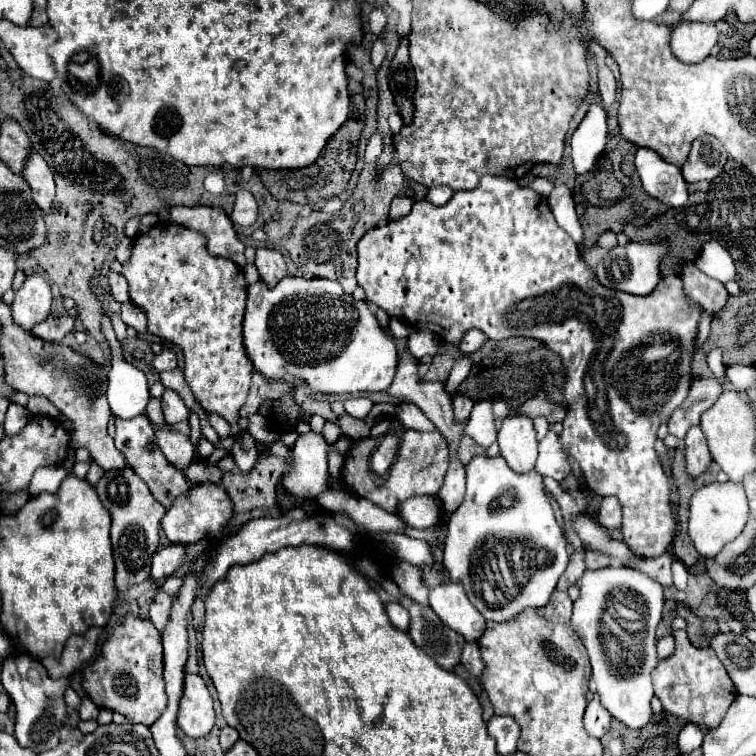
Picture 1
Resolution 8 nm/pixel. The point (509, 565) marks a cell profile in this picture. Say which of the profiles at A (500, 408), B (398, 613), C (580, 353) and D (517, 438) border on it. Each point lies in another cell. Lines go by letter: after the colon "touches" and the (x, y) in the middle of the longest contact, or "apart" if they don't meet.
A: apart
B: apart
C: touches (537, 472)
D: touches (511, 468)

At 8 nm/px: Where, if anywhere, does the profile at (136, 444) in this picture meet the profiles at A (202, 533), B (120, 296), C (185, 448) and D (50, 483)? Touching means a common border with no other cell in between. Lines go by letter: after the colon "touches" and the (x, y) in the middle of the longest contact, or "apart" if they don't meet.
A: touches (178, 497)
B: apart
C: touches (164, 453)
D: apart

